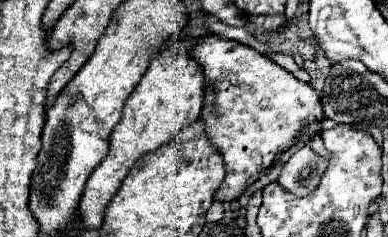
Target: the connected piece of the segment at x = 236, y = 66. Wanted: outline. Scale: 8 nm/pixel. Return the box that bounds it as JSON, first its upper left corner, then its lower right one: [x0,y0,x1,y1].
[189,34,325,200]

